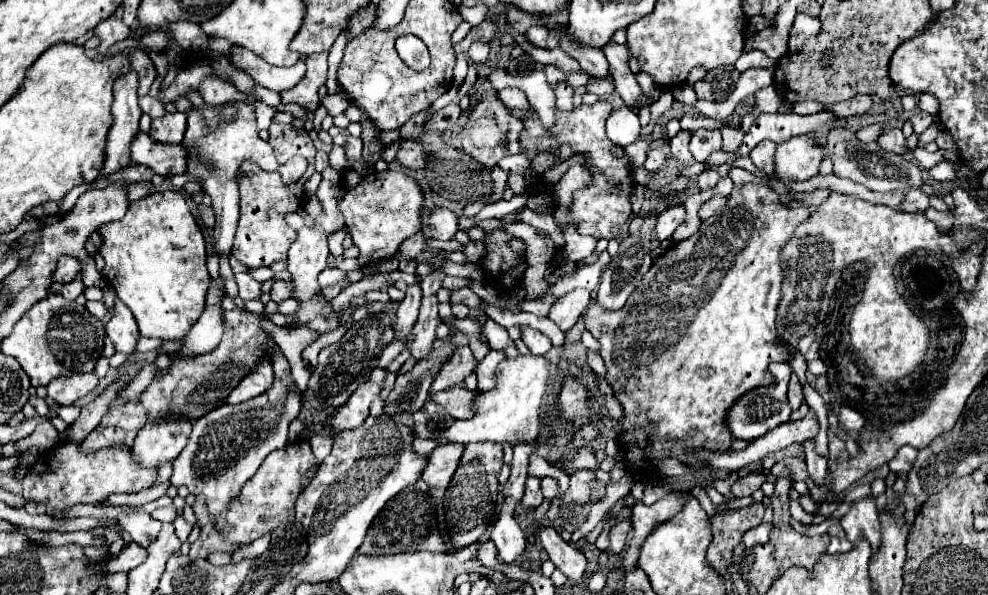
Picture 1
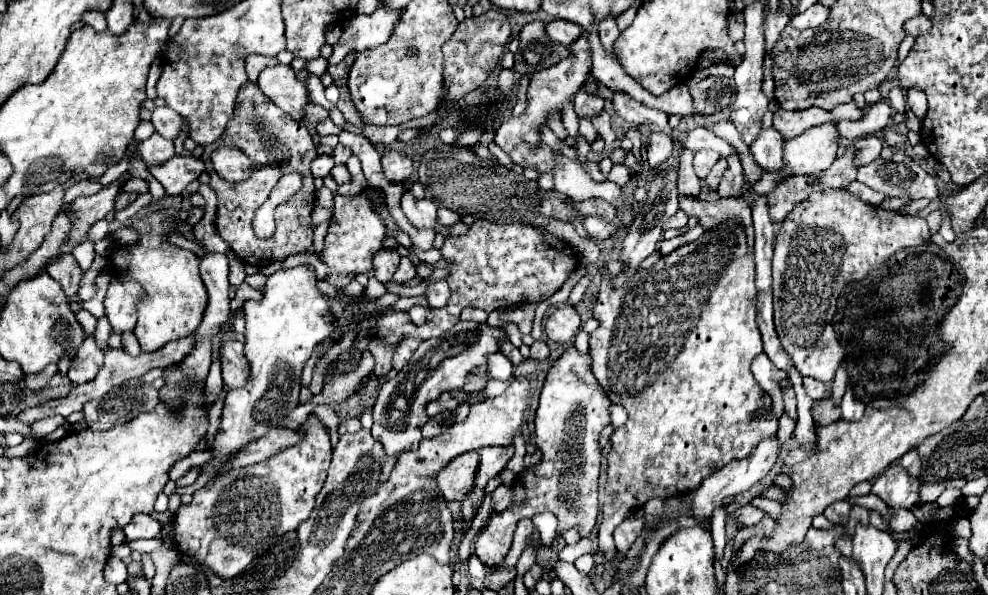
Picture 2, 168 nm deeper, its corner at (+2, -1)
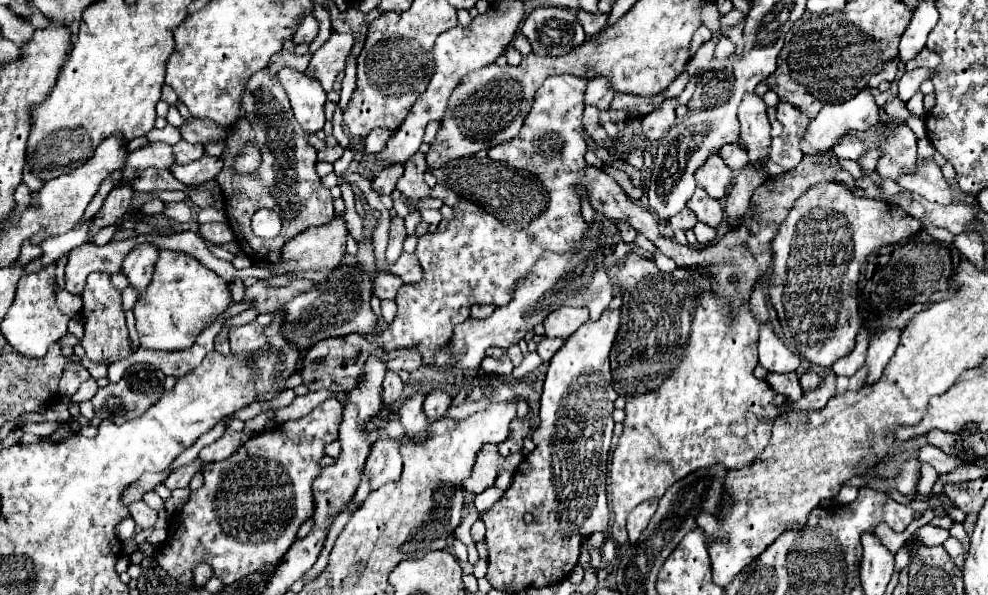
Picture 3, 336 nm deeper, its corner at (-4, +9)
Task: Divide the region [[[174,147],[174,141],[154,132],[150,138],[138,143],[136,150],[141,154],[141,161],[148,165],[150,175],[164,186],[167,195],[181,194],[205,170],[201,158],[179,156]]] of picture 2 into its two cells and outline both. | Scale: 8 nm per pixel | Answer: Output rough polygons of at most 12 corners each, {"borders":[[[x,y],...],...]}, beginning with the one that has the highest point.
{"borders":[[[154,132],[137,145],[141,161],[160,165],[176,154],[174,141]],[[175,154],[150,175],[177,195],[205,170],[201,158]]]}

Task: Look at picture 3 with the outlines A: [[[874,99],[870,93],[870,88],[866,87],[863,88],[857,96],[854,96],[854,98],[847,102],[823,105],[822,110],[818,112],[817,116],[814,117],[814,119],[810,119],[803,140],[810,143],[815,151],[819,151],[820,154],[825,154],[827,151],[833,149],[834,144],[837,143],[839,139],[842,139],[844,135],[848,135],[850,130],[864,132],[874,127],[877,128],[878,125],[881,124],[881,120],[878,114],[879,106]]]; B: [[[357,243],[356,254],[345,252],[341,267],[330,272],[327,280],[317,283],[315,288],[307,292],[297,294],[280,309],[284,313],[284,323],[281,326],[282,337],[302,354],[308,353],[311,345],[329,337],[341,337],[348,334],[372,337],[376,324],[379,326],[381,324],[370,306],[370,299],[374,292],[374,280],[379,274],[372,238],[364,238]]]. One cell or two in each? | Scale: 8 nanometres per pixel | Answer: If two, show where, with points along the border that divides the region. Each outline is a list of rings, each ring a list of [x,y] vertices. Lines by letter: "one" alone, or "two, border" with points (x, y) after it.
A: one
B: one

